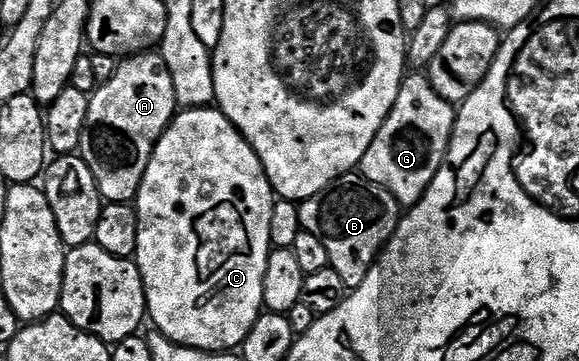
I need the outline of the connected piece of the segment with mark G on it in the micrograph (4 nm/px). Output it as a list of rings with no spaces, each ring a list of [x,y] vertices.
[[[407,75],[384,126],[380,126],[372,146],[364,154],[361,175],[384,186],[398,199],[399,205],[418,204],[446,160],[454,133],[455,115],[455,105],[436,94],[429,75]]]

